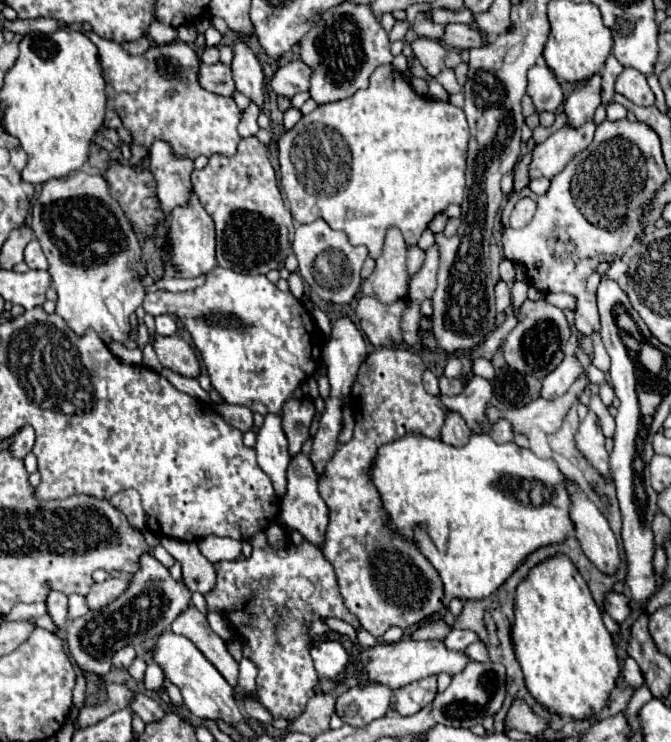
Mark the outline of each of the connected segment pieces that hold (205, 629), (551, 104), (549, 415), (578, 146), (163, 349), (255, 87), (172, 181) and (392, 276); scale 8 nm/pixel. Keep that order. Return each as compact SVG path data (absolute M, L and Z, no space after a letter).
M190 606L172 622L172 632L186 636L218 668L230 686L238 686L238 662L228 652L226 642L210 628L206 614Z
M536 64L534 68L530 68L530 72L528 72L528 96L532 98L534 108L536 108L536 112L526 118L526 124L530 128L538 126L540 112L554 112L562 104L564 92L562 92L554 72L546 64Z
M582 374L564 396L558 396L558 400L536 398L522 408L510 408L510 410L488 406L486 420L490 426L494 426L494 420L510 420L514 434L522 434L522 436L530 436L534 428L540 428L544 434L554 434L562 426L566 412L572 408L572 404L588 386L590 380L586 378L586 374Z
M590 120L582 124L582 128L564 126L552 136L548 136L532 152L530 178L538 178L538 176L554 178L578 152L582 152L592 142L594 130L596 124Z
M150 336L150 346L156 350L158 360L164 368L178 372L182 376L196 378L200 374L198 358L192 346L180 336Z
M238 32L236 42L232 44L234 50L234 60L232 60L232 76L236 90L246 94L252 102L264 104L264 76L262 76L262 66L254 52L250 50L246 36Z
M154 140L150 148L150 168L158 186L158 200L166 216L174 206L186 204L190 198L190 172L194 170L192 160L178 158L170 152L170 144L164 140Z
M388 228L382 256L376 260L374 272L362 282L362 294L390 304L408 292L406 274L406 242L398 228Z

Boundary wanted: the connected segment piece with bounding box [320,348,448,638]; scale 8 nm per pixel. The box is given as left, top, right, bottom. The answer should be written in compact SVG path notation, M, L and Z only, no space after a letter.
M378 348L368 354L352 386L352 408L356 410L354 436L350 442L338 444L322 476L326 478L326 488L320 488L320 496L330 510L322 554L336 570L346 608L374 638L382 638L390 626L410 628L444 606L438 572L414 544L386 528L386 512L368 478L368 466L380 446L406 432L440 438L448 408L424 390L424 370L426 366L414 350Z

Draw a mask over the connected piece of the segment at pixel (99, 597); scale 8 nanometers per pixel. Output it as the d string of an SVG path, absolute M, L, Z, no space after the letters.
M108 578L108 580L102 582L102 584L92 584L92 588L90 588L88 596L86 596L88 608L96 610L96 608L102 608L102 606L110 604L110 602L116 600L126 588L128 588L128 580L126 580L126 578Z

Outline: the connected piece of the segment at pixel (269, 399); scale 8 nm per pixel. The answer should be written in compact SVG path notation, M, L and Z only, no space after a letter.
M216 266L210 274L206 274L206 282L200 288L178 294L168 290L148 292L142 302L142 308L146 310L146 314L152 316L160 314L178 316L186 326L186 330L190 332L192 342L202 356L202 362L208 370L214 390L228 404L246 406L262 416L266 414L282 416L286 400L290 400L294 396L294 390L316 372L320 362L322 352L320 334L312 314L290 292L280 292L276 284L272 284L264 274L250 276Z

